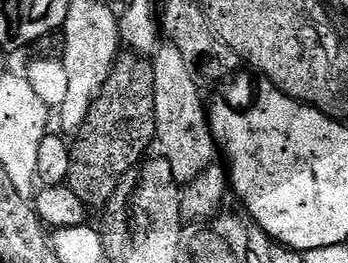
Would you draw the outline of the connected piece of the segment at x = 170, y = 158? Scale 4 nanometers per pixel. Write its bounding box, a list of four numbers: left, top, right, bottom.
[151,45,218,182]

